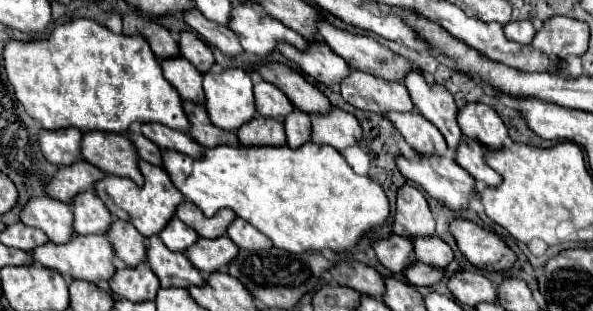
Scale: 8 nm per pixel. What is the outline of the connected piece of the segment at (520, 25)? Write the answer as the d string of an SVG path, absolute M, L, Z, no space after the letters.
M514 20L514 22L510 22L510 24L504 26L504 34L506 34L506 38L510 38L512 42L530 44L532 38L534 38L534 34L536 34L536 30L532 28L532 24L530 24L528 20L522 20L522 22Z

